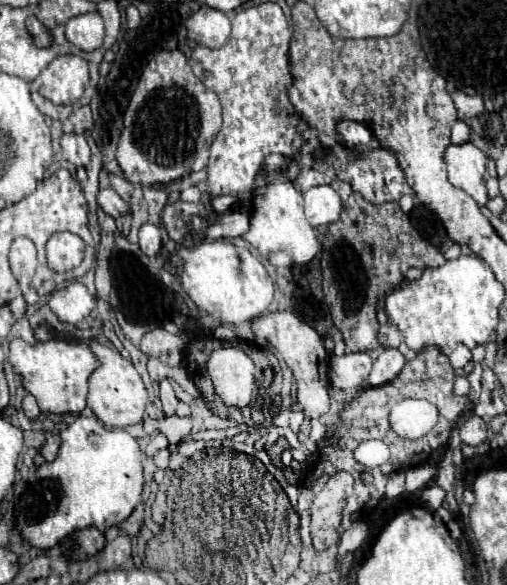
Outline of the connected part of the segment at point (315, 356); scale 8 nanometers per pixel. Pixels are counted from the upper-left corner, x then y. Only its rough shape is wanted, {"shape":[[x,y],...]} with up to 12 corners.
{"shape":[[290,311],[256,317],[252,331],[282,353],[304,415],[330,409],[328,353]]}

